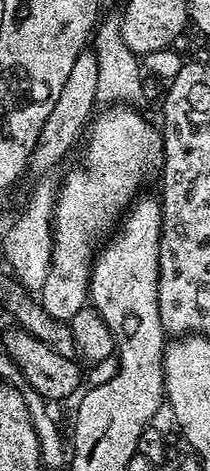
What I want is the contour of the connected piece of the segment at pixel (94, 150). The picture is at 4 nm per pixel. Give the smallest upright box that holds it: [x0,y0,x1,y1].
[44,104,162,323]

